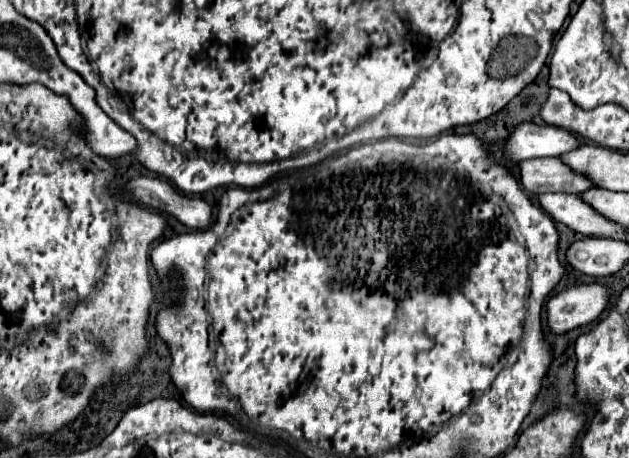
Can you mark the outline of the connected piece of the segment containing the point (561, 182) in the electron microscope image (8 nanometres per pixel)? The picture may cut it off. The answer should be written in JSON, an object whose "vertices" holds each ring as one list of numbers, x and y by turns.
{"vertices":[[529,159,529,161,519,163,519,171,521,171,523,187,535,195,543,195,543,193,575,193,575,195,581,195,581,193,595,187,589,177,573,171,561,159]]}

